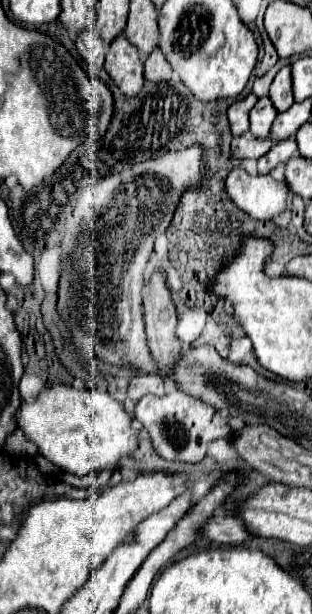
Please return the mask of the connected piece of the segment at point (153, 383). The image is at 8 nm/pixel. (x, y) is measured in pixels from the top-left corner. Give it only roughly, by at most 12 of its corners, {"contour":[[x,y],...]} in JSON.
{"contour":[[136,375],[128,385],[136,405],[148,393],[162,397],[164,379]]}

